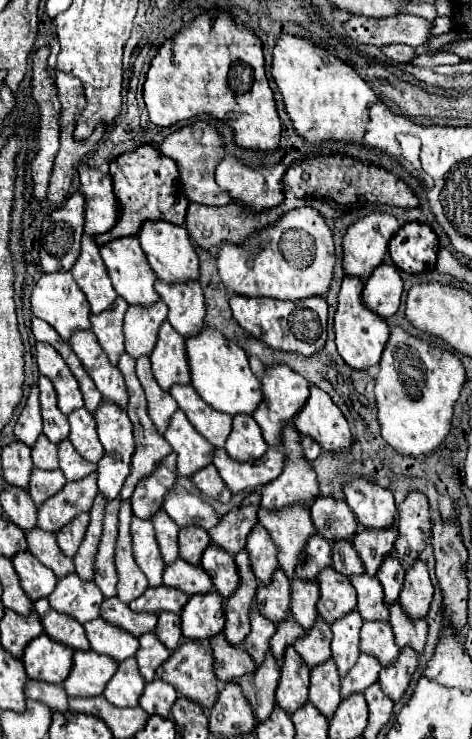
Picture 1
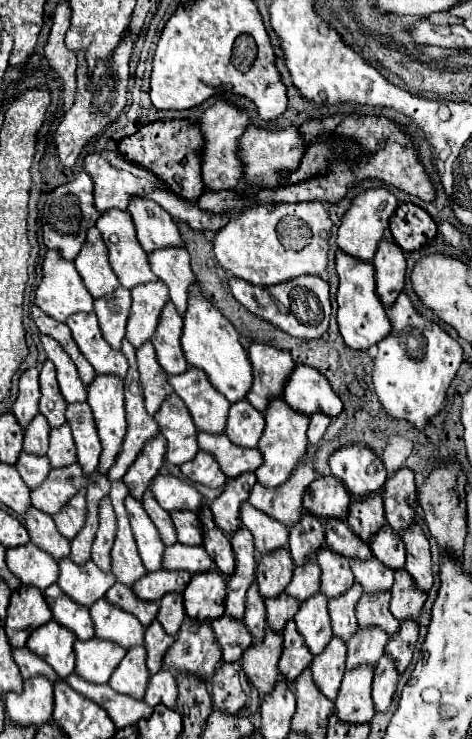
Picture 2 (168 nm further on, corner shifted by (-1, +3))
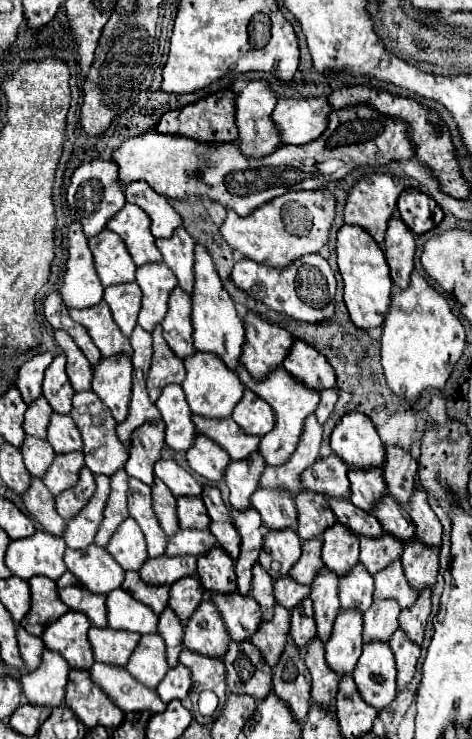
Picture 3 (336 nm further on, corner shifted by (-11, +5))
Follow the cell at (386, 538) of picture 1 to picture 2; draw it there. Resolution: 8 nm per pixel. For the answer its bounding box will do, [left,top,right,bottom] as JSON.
[346,493,386,541]

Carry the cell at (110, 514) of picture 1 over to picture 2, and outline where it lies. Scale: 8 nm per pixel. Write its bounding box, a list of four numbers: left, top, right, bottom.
[92,495,116,571]

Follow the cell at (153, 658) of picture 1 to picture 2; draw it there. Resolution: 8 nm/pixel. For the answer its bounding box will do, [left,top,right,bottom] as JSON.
[144,621,174,675]

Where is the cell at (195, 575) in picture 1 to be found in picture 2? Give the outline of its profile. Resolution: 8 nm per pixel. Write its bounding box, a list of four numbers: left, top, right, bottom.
[162,543,214,575]

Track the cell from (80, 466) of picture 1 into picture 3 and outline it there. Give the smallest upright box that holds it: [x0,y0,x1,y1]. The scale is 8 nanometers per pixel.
[48,415,82,453]

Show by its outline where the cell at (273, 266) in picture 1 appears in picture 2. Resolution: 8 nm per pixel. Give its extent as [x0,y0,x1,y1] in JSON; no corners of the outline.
[214,201,332,287]

